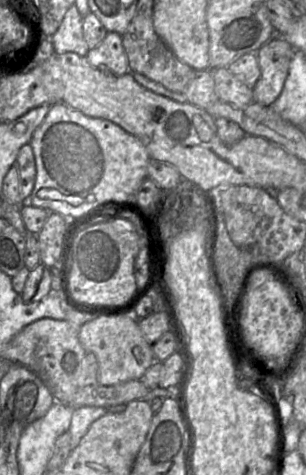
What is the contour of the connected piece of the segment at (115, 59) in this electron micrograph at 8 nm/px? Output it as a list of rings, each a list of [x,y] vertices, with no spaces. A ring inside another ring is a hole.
[[[108,32],[96,48],[88,51],[86,59],[91,66],[115,76],[129,72],[122,35],[116,32]]]

